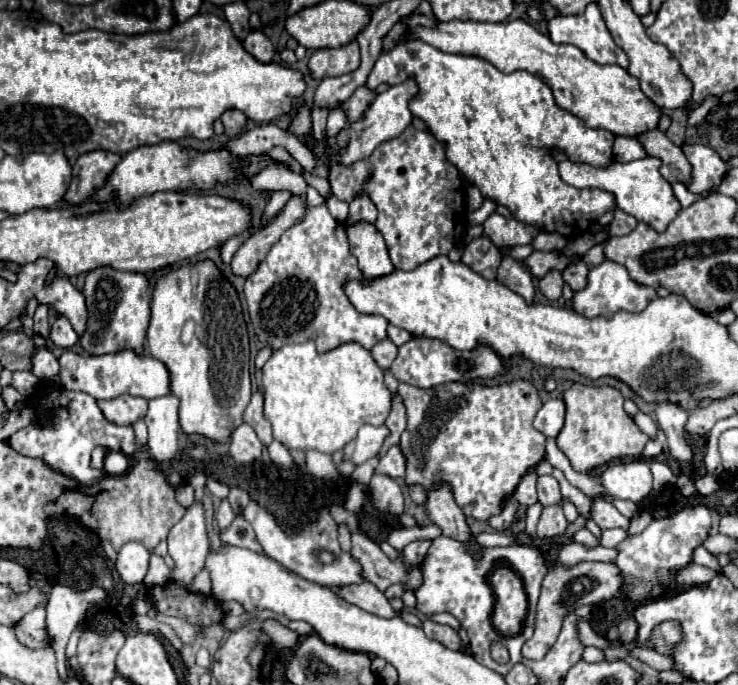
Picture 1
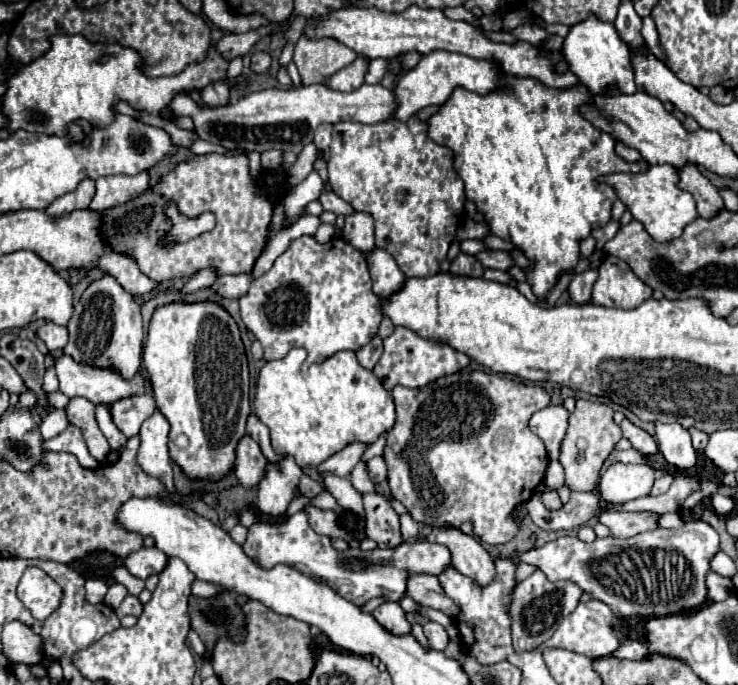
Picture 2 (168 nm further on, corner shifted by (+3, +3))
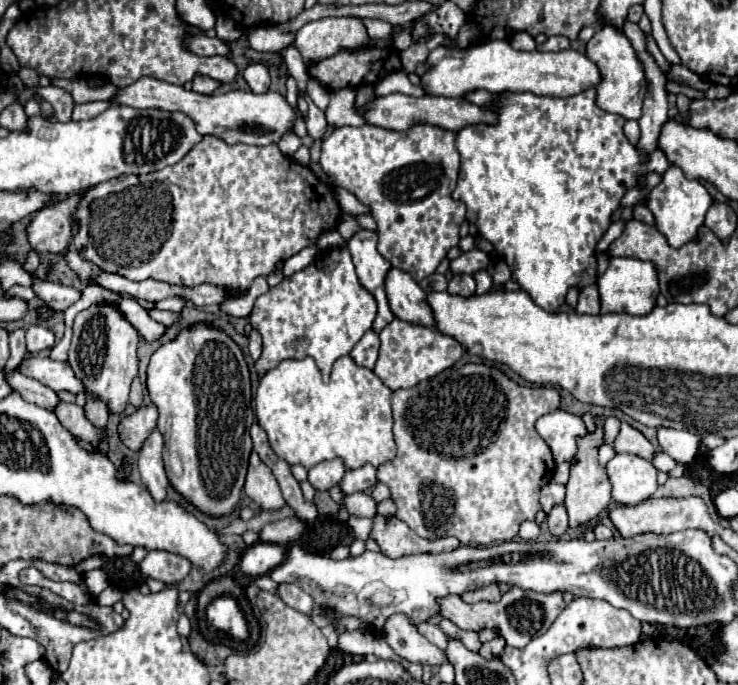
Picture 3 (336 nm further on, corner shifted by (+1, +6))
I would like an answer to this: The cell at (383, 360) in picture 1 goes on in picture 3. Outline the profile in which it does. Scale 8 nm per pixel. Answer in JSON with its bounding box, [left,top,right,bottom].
[350,330,380,370]

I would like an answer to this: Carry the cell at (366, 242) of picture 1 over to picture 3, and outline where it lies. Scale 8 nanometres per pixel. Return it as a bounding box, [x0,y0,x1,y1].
[386,268,434,326]

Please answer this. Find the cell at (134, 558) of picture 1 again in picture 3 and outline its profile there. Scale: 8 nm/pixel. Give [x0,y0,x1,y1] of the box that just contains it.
[138,550,192,584]

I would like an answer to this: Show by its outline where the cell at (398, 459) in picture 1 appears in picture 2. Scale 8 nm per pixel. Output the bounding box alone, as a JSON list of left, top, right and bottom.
[370,457,388,491]

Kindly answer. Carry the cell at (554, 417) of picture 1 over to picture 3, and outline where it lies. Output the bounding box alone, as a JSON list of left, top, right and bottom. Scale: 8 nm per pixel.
[536,410,586,464]

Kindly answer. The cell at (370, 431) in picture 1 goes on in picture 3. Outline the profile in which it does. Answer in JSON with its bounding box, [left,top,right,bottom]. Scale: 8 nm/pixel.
[308,458,346,490]

